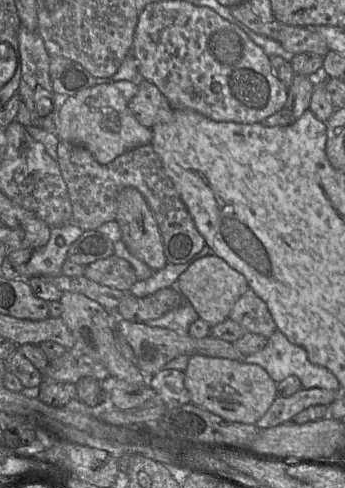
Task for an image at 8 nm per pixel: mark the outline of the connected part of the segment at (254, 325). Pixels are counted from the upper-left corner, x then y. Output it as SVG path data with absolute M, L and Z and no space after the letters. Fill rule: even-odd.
M251 288L236 301L229 318L242 326L247 332L269 338L277 326L266 303Z

